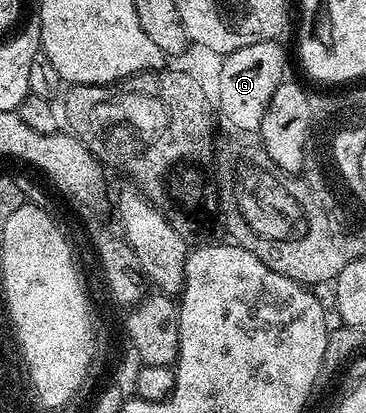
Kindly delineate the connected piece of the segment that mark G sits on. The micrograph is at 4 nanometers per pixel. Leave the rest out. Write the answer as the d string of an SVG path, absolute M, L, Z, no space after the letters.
M276 41L255 43L223 56L221 63L224 64L221 65L220 76L216 79L216 91L220 94L218 115L236 131L259 132L262 117L266 113L266 104L270 97L274 97L274 89L285 82L284 51L278 44Z

